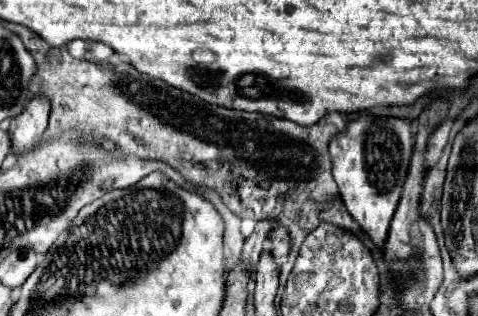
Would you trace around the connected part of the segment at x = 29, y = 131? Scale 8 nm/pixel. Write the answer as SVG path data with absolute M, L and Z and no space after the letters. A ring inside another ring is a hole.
M45 96L33 98L25 110L11 120L9 126L9 138L11 138L11 152L19 154L25 150L35 148L35 144L41 140L49 118L49 100Z

